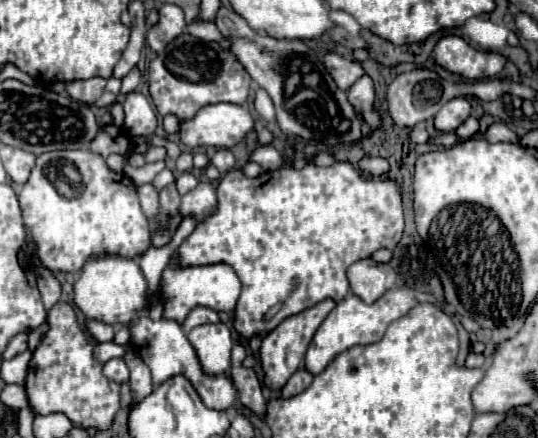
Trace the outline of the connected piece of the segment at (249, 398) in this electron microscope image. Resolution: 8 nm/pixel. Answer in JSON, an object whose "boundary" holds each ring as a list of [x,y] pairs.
{"boundary":[[[235,341],[231,349],[231,371],[229,377],[233,377],[233,385],[237,385],[237,399],[243,407],[251,409],[255,415],[265,417],[265,397],[261,393],[261,383],[257,379],[257,373],[253,369],[243,367],[243,359],[247,357],[247,347],[243,341]]]}

